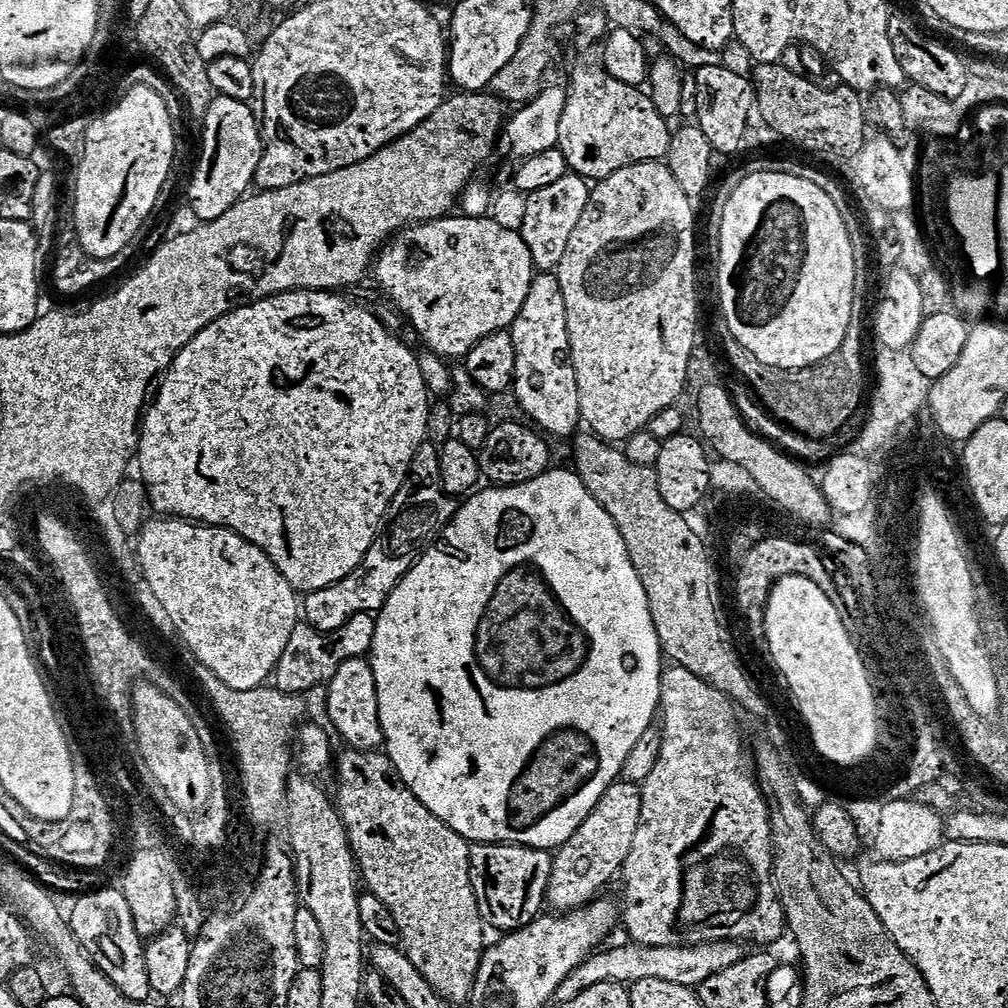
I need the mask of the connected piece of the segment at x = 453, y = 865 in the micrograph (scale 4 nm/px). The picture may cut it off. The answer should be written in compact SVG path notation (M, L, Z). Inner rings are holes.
M344 750L341 756L339 753L338 759L335 761L334 772L335 768L336 792L334 791L334 803L340 813L340 821L344 823L344 828L348 831L348 845L352 848L354 863L359 875L362 877L363 883L364 880L368 883L367 891L378 897L386 906L386 910L390 910L390 914L394 914L394 922L400 931L399 943L402 945L403 952L408 955L410 962L414 962L418 974L422 978L426 978L426 982L430 982L430 986L438 993L441 1001L448 1003L449 1000L452 1004L467 1005L472 993L473 978L476 976L481 955L486 947L486 939L484 940L486 925L480 916L478 902L474 898L474 886L470 882L469 841L463 840L457 832L450 830L450 826L446 826L446 822L442 822L437 816L430 814L430 810L426 810L426 806L422 806L422 802L418 802L414 793L401 782L399 774L396 773L396 768L383 751Z

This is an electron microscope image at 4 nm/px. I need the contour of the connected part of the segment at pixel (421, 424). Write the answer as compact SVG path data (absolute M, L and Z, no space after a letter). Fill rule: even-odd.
M332 290L280 292L277 296L267 296L264 300L253 300L245 303L243 306L237 306L231 312L227 312L226 315L219 316L217 320L212 321L211 324L203 328L176 355L174 362L159 381L158 389L160 388L160 393L157 396L155 393L154 399L147 405L142 417L142 427L138 432L138 460L140 456L140 472L138 472L138 476L145 486L147 503L150 505L151 511L164 518L191 520L197 524L211 524L213 528L229 528L230 531L236 532L242 538L249 540L254 546L261 548L270 558L270 562L274 562L274 566L282 574L282 578L286 578L286 582L290 582L290 586L295 588L297 593L300 594L322 590L326 586L334 586L334 582L342 582L342 578L346 578L346 574L353 572L362 562L362 558L366 558L366 550L370 550L370 546L376 541L377 536L380 535L394 494L398 494L402 482L408 477L408 471L414 462L414 454L426 443L427 436L424 435L428 432L428 400L430 401L430 393L428 387L424 385L417 353L415 351L412 353L398 337L391 336L388 333L387 326L370 309L363 308L362 305L355 304L354 301L347 300L344 296L347 295L337 294Z

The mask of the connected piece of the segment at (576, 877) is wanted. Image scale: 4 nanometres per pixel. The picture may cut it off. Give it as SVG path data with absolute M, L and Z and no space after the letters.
M617 782L609 786L606 794L602 794L598 806L594 806L586 822L582 822L582 826L578 826L574 835L552 856L546 900L556 907L553 909L557 913L567 914L591 904L601 895L602 888L615 876L617 879L624 859L630 854L641 814L642 798L640 788L635 783Z

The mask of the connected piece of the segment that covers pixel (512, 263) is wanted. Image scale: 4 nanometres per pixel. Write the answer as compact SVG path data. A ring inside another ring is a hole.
M449 214L440 220L426 220L417 222L411 226L405 227L403 230L395 233L379 249L378 255L374 261L374 276L376 272L376 280L380 283L380 288L400 307L400 312L406 319L412 323L412 328L425 340L427 347L435 352L441 358L449 358L448 356L459 356L464 358L476 343L482 342L487 335L495 332L502 332L511 329L512 323L518 318L518 314L522 310L522 306L526 302L526 294L530 294L530 286L534 275L534 265L530 258L530 250L526 246L524 237L519 232L511 232L498 226L496 221L491 218L470 217L463 214Z

